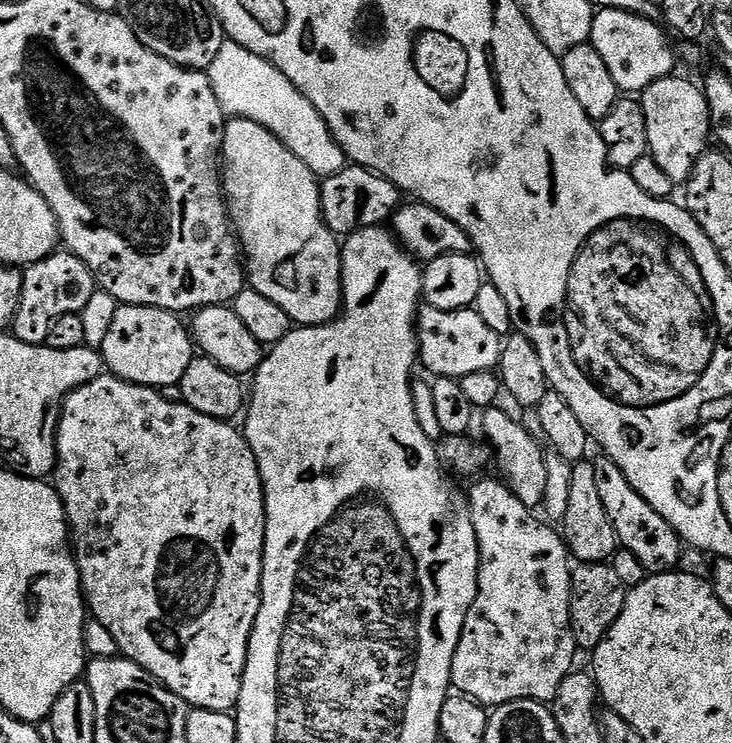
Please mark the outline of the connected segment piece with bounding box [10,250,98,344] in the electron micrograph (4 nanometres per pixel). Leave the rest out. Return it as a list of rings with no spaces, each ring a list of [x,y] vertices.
[[[57,250],[45,260],[27,265],[23,273],[20,305],[10,328],[19,340],[27,344],[44,344],[55,320],[62,318],[62,314],[81,313],[91,296],[98,291],[91,270],[67,250]]]

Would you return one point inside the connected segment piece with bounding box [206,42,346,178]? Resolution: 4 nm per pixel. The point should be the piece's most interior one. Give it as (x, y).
(248, 88)

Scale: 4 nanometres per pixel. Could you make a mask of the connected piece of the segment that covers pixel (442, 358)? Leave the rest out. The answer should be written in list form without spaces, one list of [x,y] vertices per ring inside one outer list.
[[[421,307],[415,322],[419,367],[432,372],[433,377],[445,376],[459,381],[466,374],[493,371],[500,362],[502,336],[490,325],[488,320],[478,318],[475,307],[458,310]]]

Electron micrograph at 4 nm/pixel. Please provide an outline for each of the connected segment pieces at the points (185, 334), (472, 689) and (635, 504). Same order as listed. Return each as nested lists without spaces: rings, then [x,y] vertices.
[[[137,304],[120,306],[110,323],[102,347],[102,360],[107,371],[131,384],[163,390],[179,385],[186,366],[194,358],[194,341],[191,331],[175,312],[161,308],[147,308]]]
[[[503,479],[480,480],[473,486],[472,492],[467,493],[468,513],[472,516],[474,522],[474,534],[478,542],[480,551],[480,569],[478,570],[478,586],[476,587],[476,597],[466,614],[466,622],[462,626],[462,638],[458,642],[458,650],[454,654],[452,663],[452,688],[459,695],[469,696],[477,704],[484,705],[491,710],[502,706],[506,702],[518,702],[519,700],[537,700],[540,704],[548,704],[558,694],[558,686],[574,670],[572,664],[578,655],[576,639],[572,633],[572,623],[570,622],[570,590],[572,589],[572,570],[573,565],[570,563],[570,553],[567,544],[564,543],[563,535],[556,532],[551,523],[539,520],[535,516],[533,509],[527,504],[523,504],[504,483]]]
[[[600,454],[597,457],[592,460],[594,482],[598,486],[602,506],[606,506],[606,515],[616,531],[619,547],[630,550],[630,554],[642,562],[649,574],[679,569],[682,547],[679,534],[670,526],[670,522],[666,522],[666,518],[662,518],[662,514],[658,514],[658,510],[654,510],[654,506],[650,506],[650,502],[646,502],[646,498],[642,498],[642,494],[638,494],[638,490],[634,490],[634,486],[630,486],[630,482],[626,482],[626,474],[618,470],[609,456]]]

